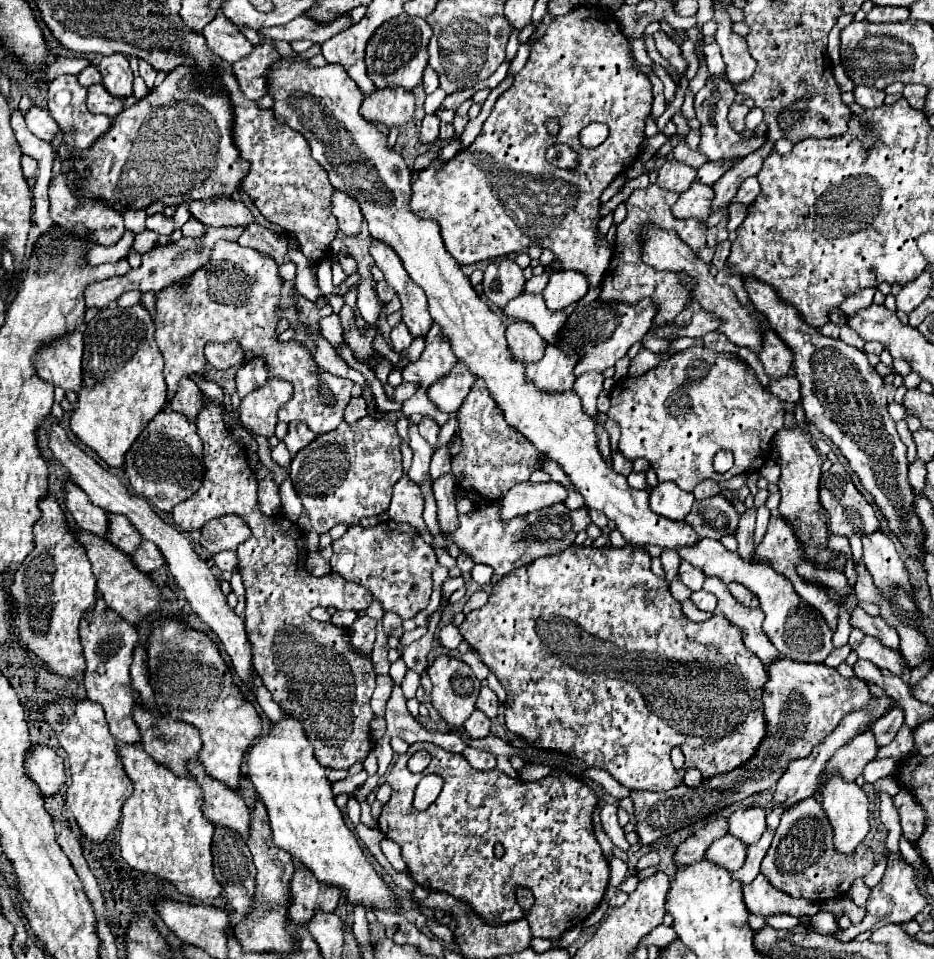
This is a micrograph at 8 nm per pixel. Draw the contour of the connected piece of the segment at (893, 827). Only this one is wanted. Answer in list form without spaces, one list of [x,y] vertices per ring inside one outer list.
[[[880,792],[880,820],[888,830],[886,836],[886,846],[888,850],[898,850],[898,840],[902,836],[902,828],[900,828],[900,816],[898,810],[894,808],[892,798],[886,792]]]

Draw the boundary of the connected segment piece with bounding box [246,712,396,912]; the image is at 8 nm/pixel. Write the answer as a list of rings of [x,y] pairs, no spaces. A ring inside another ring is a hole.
[[[284,712],[284,718],[254,742],[248,750],[246,774],[268,810],[268,824],[276,846],[282,846],[282,850],[300,860],[320,882],[346,890],[350,904],[378,906],[388,912],[396,908],[394,894],[372,868],[356,834],[346,826],[342,812],[336,808],[326,768],[314,758],[312,744],[298,718]]]

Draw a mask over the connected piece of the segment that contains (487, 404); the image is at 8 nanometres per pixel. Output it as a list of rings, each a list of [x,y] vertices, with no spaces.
[[[476,378],[470,394],[456,412],[456,420],[456,434],[462,438],[462,450],[452,456],[452,474],[462,490],[474,490],[482,498],[494,502],[514,484],[526,482],[534,470],[542,468],[546,456],[534,450],[534,444],[530,444],[518,430],[508,426],[482,378]]]

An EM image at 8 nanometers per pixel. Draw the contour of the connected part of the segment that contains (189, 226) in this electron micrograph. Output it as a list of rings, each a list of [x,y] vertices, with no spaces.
[[[194,218],[188,220],[188,222],[182,226],[182,234],[184,234],[186,238],[196,238],[196,236],[202,236],[204,232],[206,232],[206,228],[204,228],[200,222],[194,222]]]

